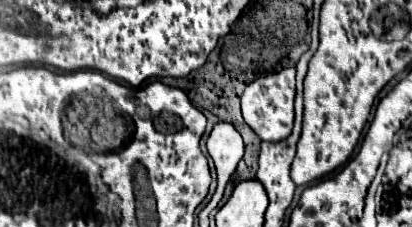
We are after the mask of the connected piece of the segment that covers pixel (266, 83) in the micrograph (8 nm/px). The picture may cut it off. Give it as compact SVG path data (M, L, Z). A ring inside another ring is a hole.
M287 67L279 73L265 75L249 83L241 95L241 109L245 123L263 141L283 141L293 127L293 99L295 99L295 69Z

